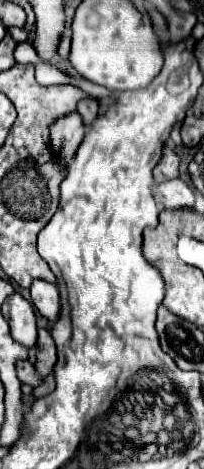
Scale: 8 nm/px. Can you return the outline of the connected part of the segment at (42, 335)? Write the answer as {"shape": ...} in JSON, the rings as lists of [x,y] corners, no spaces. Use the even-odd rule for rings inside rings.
{"shape":[[[39,329],[39,339],[37,339],[37,361],[35,367],[41,375],[49,375],[55,367],[57,361],[57,351],[55,351],[55,341],[49,333],[49,329]]]}

